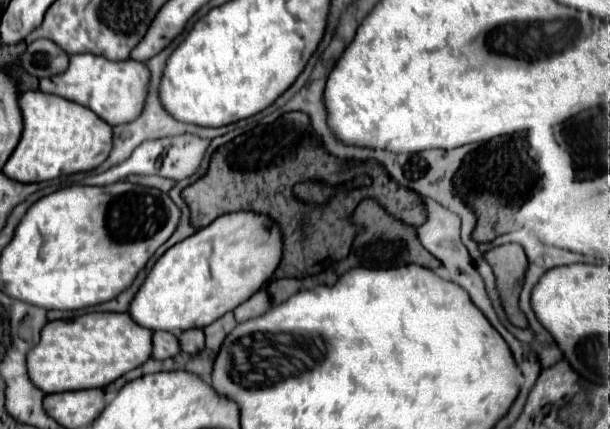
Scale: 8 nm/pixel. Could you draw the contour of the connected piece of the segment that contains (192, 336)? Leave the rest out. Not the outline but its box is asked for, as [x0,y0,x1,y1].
[178,328,204,354]

